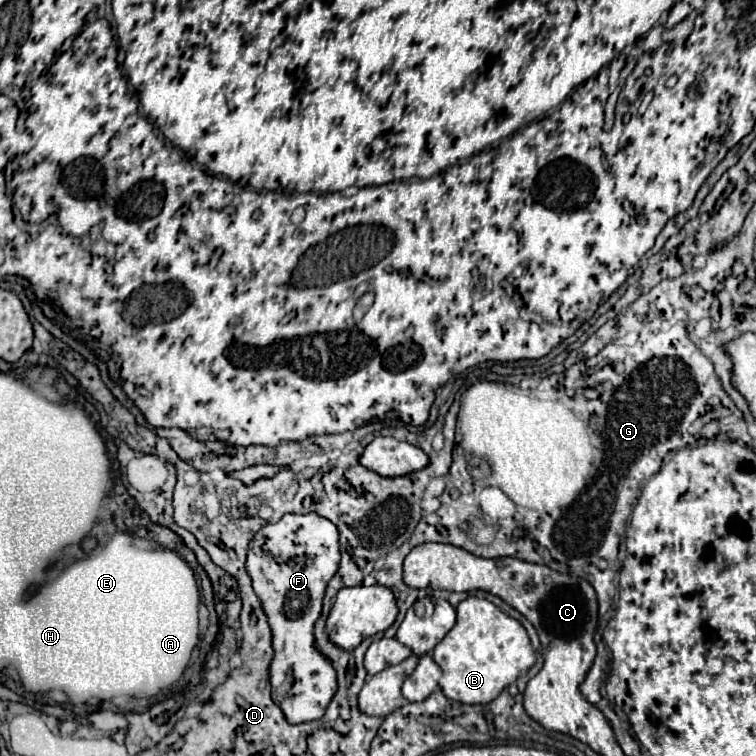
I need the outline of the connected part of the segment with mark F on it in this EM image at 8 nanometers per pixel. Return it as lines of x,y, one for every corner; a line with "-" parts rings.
285,514
279,522
267,524
261,528
255,538
249,544
249,554
247,554
247,572
253,580
255,594
259,596
263,610
269,618
269,626
273,632
273,648
275,648
275,658
271,662
271,696
275,704
285,712
287,722
291,724
301,724
301,722
311,722
319,720
325,714
325,708
329,706
335,690
337,690
337,674
335,668
327,658
323,658
317,648
315,648
315,638
313,638
313,626
321,614
321,602
325,588
329,580
335,576
339,570
339,532
337,526
315,514

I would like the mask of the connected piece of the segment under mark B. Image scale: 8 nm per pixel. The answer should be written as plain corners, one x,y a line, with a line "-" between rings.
469,596
457,606
457,622
435,646
433,658
443,670
439,686
447,698
461,704
489,704
535,664
535,650
515,618
485,598

